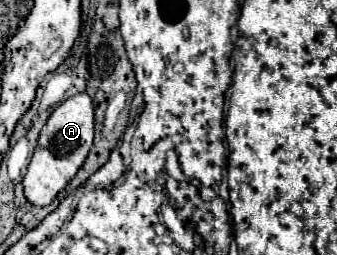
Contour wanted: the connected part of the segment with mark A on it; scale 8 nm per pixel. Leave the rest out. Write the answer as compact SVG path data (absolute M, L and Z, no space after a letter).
M77 94L61 102L47 124L39 134L37 148L33 152L31 164L23 178L25 196L33 206L47 206L55 200L55 196L71 182L77 170L83 166L91 144L93 144L93 102L87 94Z

